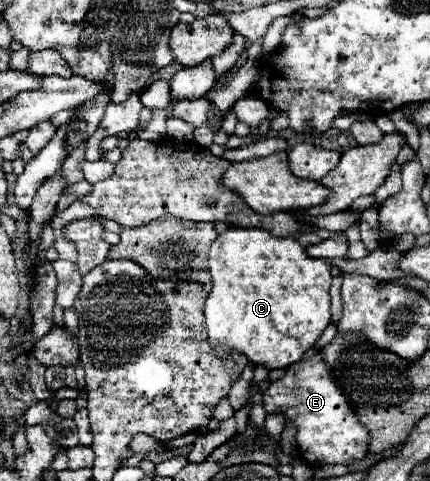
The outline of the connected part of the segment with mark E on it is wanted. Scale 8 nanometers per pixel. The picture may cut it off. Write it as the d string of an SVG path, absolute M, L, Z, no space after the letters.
M321 352L289 366L281 380L271 382L263 392L263 404L267 412L285 412L287 420L297 426L301 456L311 464L353 464L369 452L369 430L361 426L361 420L345 398L345 392L337 386L337 380L333 380Z

